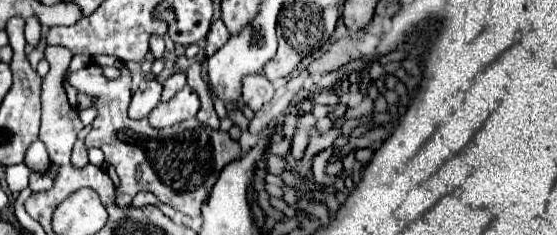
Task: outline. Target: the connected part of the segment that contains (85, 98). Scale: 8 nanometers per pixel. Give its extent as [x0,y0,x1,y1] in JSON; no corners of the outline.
[65,79,93,109]

